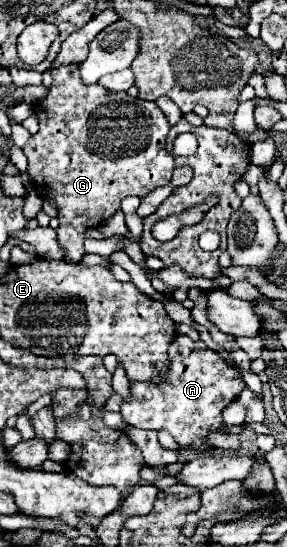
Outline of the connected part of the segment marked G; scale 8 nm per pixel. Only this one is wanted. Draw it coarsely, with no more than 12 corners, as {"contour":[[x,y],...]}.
{"contour":[[55,67],[23,147],[65,263],[129,195],[169,185],[143,99]]}

